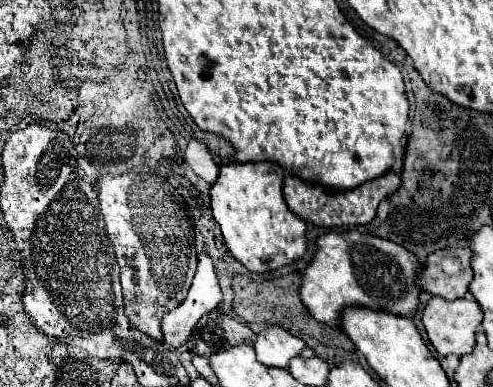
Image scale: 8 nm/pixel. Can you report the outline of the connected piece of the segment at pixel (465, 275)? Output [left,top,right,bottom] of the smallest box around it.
[421,248,473,300]

